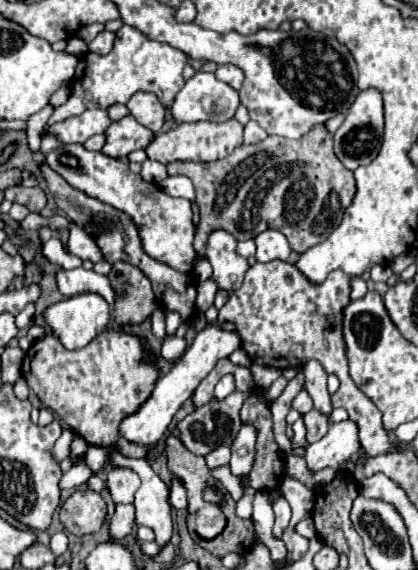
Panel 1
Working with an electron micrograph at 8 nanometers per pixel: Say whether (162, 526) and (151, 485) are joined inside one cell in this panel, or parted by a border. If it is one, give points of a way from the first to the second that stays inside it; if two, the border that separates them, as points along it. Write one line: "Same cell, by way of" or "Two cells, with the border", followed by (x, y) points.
Same cell, by way of (155, 507)

